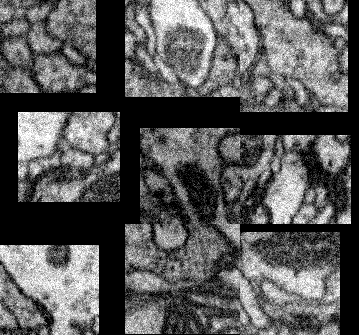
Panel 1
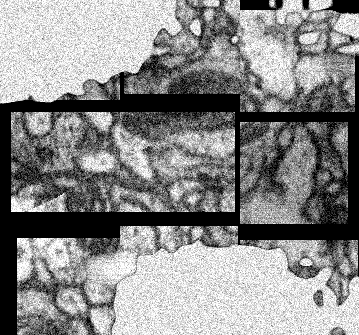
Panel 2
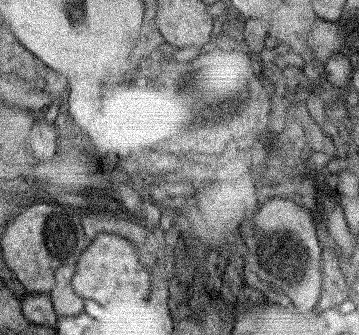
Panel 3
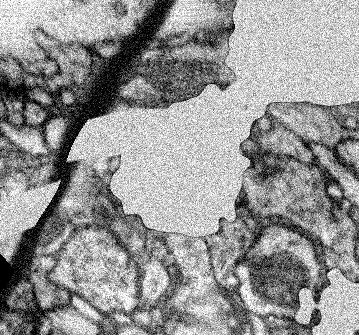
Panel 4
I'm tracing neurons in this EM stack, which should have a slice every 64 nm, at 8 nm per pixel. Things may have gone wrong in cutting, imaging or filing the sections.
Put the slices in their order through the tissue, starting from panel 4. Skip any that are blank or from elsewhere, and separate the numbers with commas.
4, 3, 2, 1

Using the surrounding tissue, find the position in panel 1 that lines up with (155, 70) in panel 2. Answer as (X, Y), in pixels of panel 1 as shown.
(65, 170)

